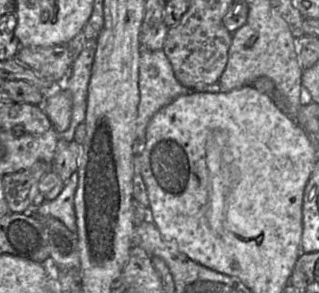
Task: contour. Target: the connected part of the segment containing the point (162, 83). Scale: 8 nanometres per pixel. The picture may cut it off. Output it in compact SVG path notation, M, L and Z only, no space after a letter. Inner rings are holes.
M141 46L140 62L139 62L139 95L138 115L136 121L137 143L140 147L145 142L147 126L151 118L163 107L169 105L175 98L181 95L188 95L194 92L220 92L218 83L206 85L202 87L187 88L179 83L176 79L172 65L167 58L164 50L151 51Z

